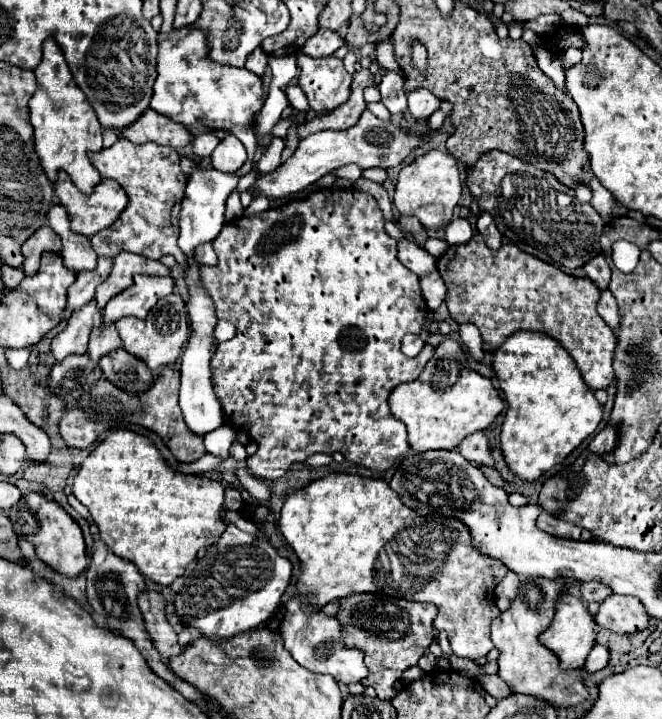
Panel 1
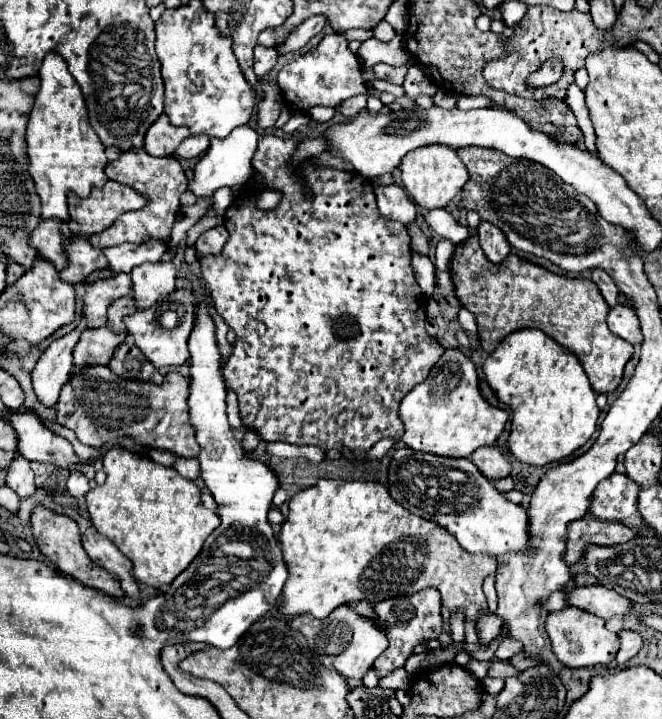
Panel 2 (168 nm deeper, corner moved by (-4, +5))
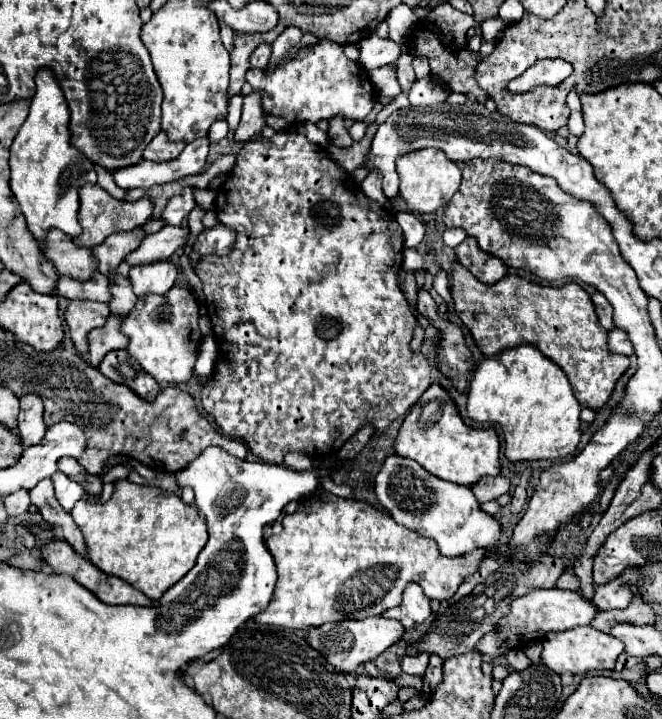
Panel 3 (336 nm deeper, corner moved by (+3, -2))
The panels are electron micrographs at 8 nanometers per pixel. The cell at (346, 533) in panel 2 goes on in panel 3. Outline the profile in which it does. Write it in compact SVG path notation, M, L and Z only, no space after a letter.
M320 493L304 505L310 507L300 507L296 513L282 517L284 531L280 535L272 535L270 539L266 539L266 547L274 557L278 569L278 581L272 601L262 613L258 613L258 617L254 617L256 623L308 631L310 627L320 627L324 623L382 615L386 609L396 607L402 601L402 591L412 581L424 589L428 599L444 601L456 593L464 577L478 569L478 563L486 553L484 549L478 549L474 553L466 553L454 559L444 557L440 555L434 541L424 539L402 525L396 525L390 515L380 513L366 501L342 499L332 493Z

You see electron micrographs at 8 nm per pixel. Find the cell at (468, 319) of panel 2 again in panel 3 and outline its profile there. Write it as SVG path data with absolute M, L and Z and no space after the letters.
M440 269L438 275L434 277L434 289L438 291L438 295L442 295L442 299L446 299L448 305L452 305L452 297L448 291L448 273L444 269Z

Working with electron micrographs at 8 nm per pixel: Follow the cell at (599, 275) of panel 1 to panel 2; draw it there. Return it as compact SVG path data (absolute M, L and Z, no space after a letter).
M595 268L591 280L599 286L599 290L601 290L601 294L603 294L603 298L609 306L615 306L619 302L619 290L617 290L613 278L607 272L601 272L599 268Z

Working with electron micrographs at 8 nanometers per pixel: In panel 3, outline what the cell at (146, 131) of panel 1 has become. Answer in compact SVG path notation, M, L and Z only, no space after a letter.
M162 131L146 147L144 159L148 159L148 161L172 161L174 157L178 157L178 153L182 153L184 147L186 147L186 141L170 141L166 137L166 133Z

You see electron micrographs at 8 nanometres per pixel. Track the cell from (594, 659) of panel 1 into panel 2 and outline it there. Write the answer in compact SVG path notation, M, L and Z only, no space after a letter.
M621 630L619 632L619 642L621 642L621 646L619 646L619 652L617 652L615 660L617 660L617 664L625 664L629 658L633 658L639 652L641 636L637 632Z

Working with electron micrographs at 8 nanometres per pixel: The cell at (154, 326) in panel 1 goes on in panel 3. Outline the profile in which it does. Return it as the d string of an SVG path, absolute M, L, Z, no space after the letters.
M174 285L166 295L138 297L134 309L122 323L122 333L130 337L126 351L150 373L160 385L186 383L194 377L198 343L202 339L198 327L198 303L188 287Z

